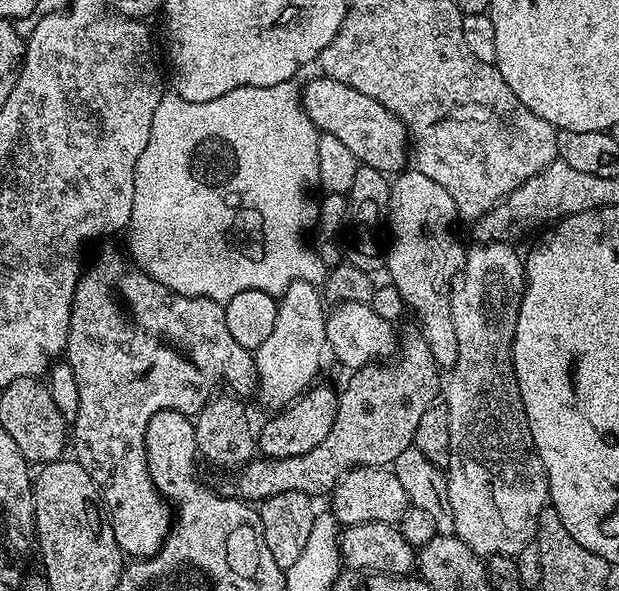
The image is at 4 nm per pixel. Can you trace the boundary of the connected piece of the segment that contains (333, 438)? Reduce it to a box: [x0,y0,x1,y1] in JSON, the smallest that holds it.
[231,329,442,501]

